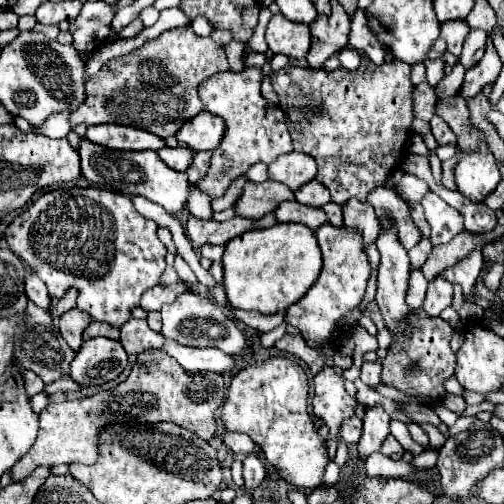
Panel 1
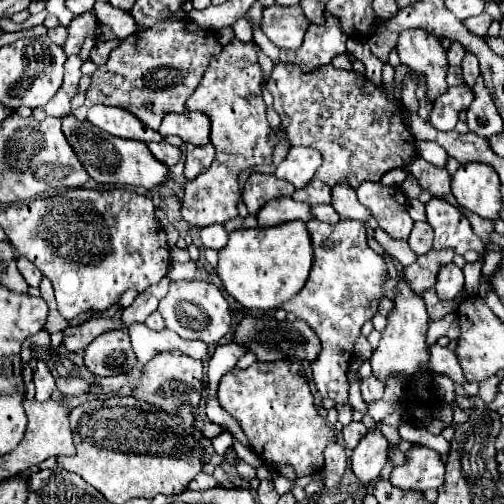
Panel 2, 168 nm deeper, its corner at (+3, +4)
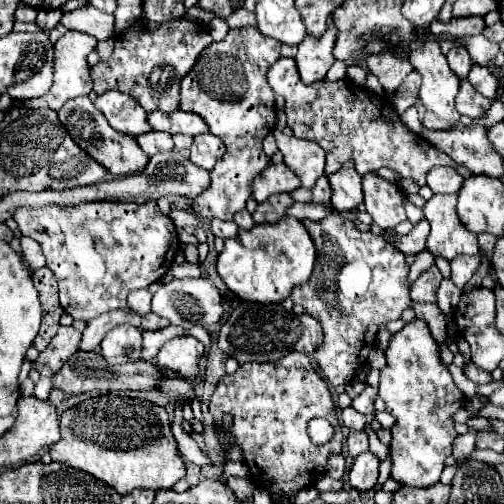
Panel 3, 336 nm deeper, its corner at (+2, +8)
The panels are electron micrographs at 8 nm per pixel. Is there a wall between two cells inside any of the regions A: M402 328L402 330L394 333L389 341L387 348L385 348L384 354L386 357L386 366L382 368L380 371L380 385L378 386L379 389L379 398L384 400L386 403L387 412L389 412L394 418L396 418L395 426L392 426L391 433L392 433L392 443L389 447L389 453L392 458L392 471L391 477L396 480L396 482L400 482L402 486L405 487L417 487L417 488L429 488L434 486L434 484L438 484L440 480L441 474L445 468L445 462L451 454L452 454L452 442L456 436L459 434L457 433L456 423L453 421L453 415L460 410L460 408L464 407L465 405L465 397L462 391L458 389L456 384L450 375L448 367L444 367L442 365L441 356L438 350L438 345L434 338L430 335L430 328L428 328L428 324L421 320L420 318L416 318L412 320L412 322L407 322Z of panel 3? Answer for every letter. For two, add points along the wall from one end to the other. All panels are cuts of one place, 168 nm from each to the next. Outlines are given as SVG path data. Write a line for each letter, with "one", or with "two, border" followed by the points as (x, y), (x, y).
A: one

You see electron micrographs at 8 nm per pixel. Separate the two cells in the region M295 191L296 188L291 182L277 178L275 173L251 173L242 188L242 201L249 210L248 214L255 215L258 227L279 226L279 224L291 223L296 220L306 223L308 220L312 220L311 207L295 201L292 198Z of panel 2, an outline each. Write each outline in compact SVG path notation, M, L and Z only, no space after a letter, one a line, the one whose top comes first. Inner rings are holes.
M251 173L242 188L242 201L249 210L249 215L257 215L269 200L292 197L295 191L291 182L277 178L275 173Z
M281 197L275 200L269 200L260 208L255 218L258 227L279 226L285 222L296 220L308 222L312 220L311 207L302 202L297 202L292 197Z

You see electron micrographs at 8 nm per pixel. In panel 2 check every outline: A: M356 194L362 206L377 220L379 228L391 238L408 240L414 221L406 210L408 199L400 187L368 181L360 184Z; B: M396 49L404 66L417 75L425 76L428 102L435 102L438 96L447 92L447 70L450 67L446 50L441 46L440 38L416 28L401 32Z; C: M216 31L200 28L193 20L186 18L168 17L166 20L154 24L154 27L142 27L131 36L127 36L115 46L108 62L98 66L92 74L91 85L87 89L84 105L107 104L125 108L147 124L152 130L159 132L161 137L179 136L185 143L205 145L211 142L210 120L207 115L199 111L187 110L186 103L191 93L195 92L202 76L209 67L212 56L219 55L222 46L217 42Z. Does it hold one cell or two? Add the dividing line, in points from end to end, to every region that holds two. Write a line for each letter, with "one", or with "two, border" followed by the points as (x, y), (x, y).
A: one
B: one
C: two, border (187, 110), (179, 113), (167, 113), (162, 118), (157, 130)

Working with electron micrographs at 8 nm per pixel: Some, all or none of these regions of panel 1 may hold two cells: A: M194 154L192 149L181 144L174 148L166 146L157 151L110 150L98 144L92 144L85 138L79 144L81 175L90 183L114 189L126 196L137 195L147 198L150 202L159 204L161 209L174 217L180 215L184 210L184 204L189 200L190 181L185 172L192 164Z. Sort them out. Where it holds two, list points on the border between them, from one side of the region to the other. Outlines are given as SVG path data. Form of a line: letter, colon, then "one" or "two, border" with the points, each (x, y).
A: two, border (157, 151), (156, 154), (168, 166), (184, 173)

